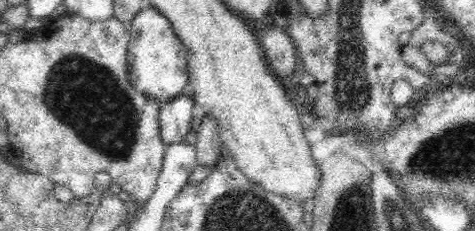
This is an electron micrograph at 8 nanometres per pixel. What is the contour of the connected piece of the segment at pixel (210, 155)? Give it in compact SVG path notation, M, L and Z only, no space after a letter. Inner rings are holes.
M207 116L203 118L201 128L197 130L197 164L215 168L219 164L219 148L221 148L221 136L217 122Z

